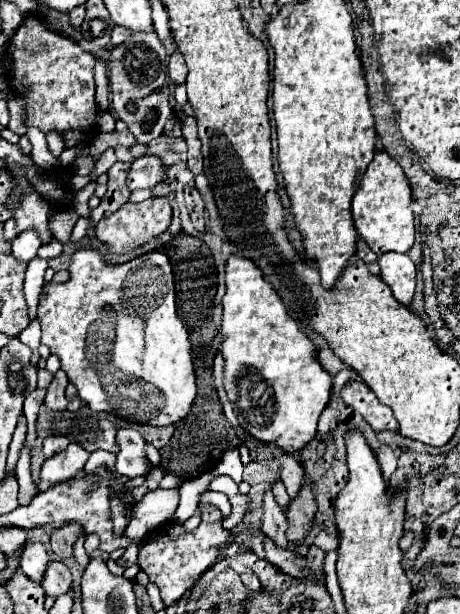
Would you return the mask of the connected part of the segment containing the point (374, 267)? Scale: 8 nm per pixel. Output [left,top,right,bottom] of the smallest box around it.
[356,238,380,274]

